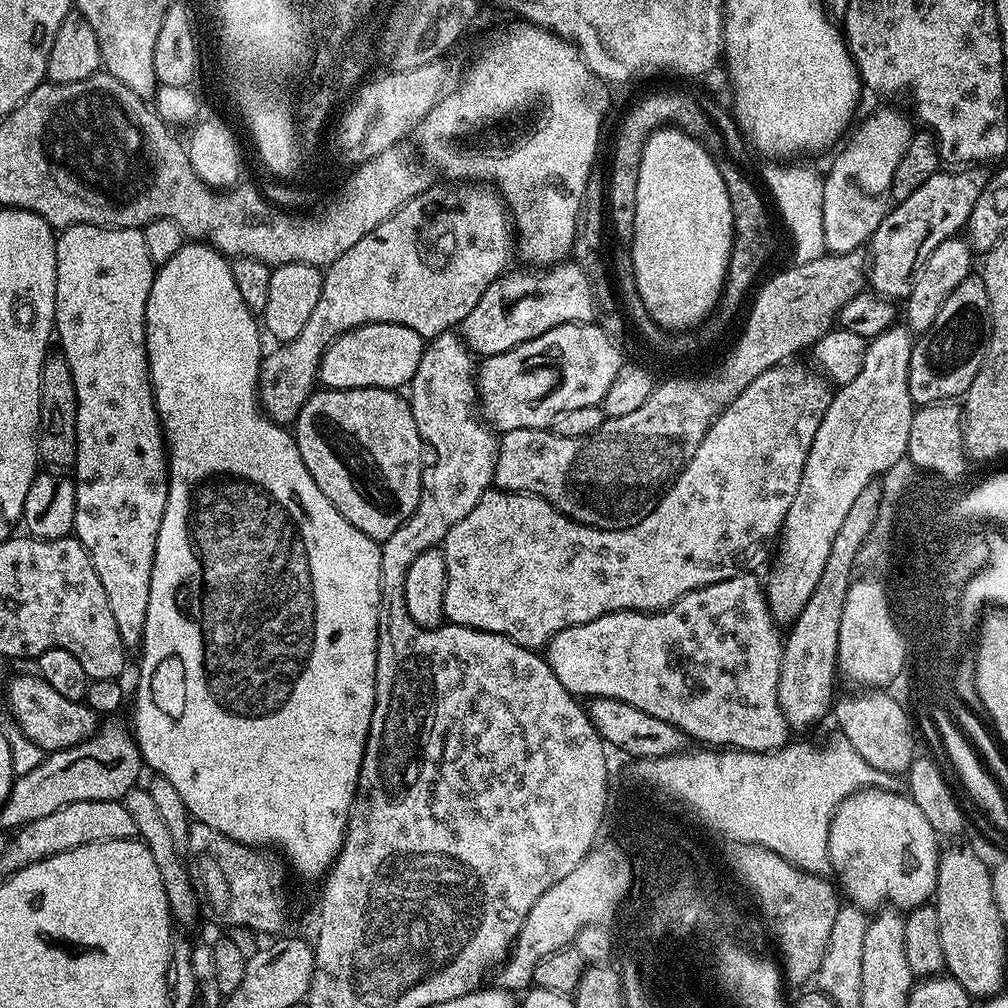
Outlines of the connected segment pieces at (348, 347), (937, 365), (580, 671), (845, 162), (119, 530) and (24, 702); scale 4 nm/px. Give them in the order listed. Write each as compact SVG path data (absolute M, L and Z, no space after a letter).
M367 324L342 333L326 350L320 363L319 383L325 389L333 388L391 388L400 390L411 385L414 370L418 370L418 362L422 362L422 354L426 347L425 337L410 330L406 326L397 324Z
M970 274L942 302L932 330L919 333L913 343L908 371L913 405L952 402L963 397L984 364L989 331L990 313L983 275Z
M741 574L734 578L726 578L722 582L707 584L704 588L696 588L660 612L611 612L590 622L564 628L548 639L546 659L550 670L554 670L558 682L562 682L562 686L566 686L566 690L577 698L609 696L618 698L622 702L630 702L630 706L638 706L638 710L646 710L646 714L654 714L654 718L674 725L679 732L684 733L685 737L692 739L693 736L694 739L700 740L696 742L704 746L727 746L748 752L774 752L777 748L784 747L790 740L788 736L790 729L780 709L778 696L785 641L776 631L778 625L772 618L771 610L768 609L765 585L761 581L759 584L752 574Z
M880 108L877 112L870 113L853 130L852 137L850 137L850 132L847 139L843 141L844 149L833 158L832 165L828 168L828 176L823 177L822 230L824 231L824 247L829 253L852 252L863 247L871 241L882 218L888 215L890 211L888 199L892 190L894 170L898 170L898 162L902 162L902 154L906 154L906 146L910 146L910 138L914 131L913 121L909 120L896 108Z
M75 224L63 229L56 236L56 323L55 335L60 336L59 351L69 364L70 374L73 375L74 390L77 398L77 438L74 475L76 486L76 509L74 510L75 539L94 562L94 570L98 570L98 578L102 581L102 588L110 598L110 610L114 613L114 622L118 622L118 634L122 638L125 649L139 649L146 626L146 606L150 602L150 578L152 577L152 563L158 530L162 526L162 514L166 514L166 498L168 497L168 452L166 451L166 437L164 425L160 422L160 415L156 409L156 399L152 393L152 380L148 377L148 351L144 345L144 323L146 322L146 302L150 298L152 283L158 271L153 264L150 254L146 251L146 238L139 228L99 228L93 224Z
M39 675L16 676L8 684L8 708L16 719L15 727L44 753L57 752L88 739L98 727L97 713L89 710L81 701L67 700Z

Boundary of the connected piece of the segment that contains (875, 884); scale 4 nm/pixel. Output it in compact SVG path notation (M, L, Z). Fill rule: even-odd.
M870 787L870 788L865 788L863 790L857 790L855 792L851 792L851 794L844 797L844 799L841 800L839 804L837 804L836 811L832 813L832 821L830 822L830 826L828 827L828 862L831 871L833 873L836 871L837 877L835 876L835 879L838 881L838 884L839 884L838 879L840 879L841 885L839 884L839 887L842 889L842 892L843 892L842 887L844 887L844 892L846 895L848 895L847 899L851 901L851 903L855 904L856 907L864 909L865 913L868 914L875 914L888 905L891 905L891 907L896 910L911 910L914 908L919 908L920 905L929 903L929 901L931 901L933 897L935 897L936 895L936 883L938 882L938 866L940 865L940 858L942 855L942 847L940 848L940 843L942 843L941 837L934 830L934 826L930 826L930 822L926 822L926 814L922 814L922 810L918 810L918 806L916 805L915 802L912 801L911 796L907 794L901 794L901 796L899 796L898 793L892 791L893 790L889 790L888 788Z

